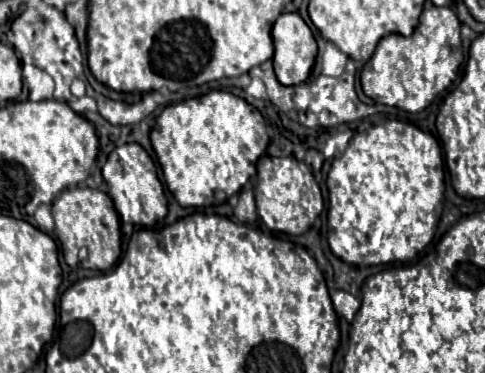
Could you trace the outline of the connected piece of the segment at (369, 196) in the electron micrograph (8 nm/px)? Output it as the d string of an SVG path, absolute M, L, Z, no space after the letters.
M385 120L366 132L358 132L348 142L346 152L332 162L326 186L330 224L328 244L340 260L354 266L412 262L432 242L442 214L445 185L440 144L432 134L426 134L408 122Z

